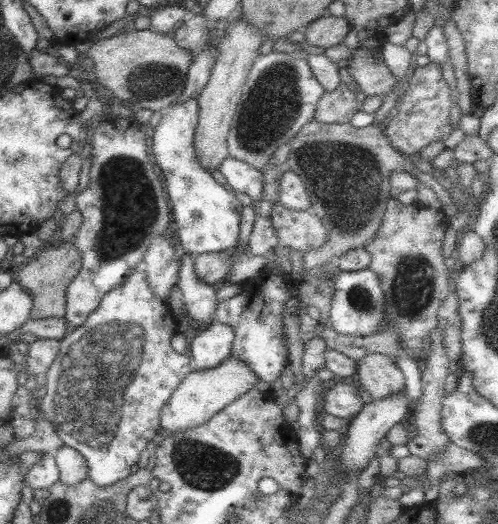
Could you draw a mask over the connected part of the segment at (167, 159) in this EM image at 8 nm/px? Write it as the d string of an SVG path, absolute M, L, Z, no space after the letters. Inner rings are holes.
M198 98L174 103L163 110L160 124L153 133L151 151L164 182L170 211L175 218L175 237L192 255L232 251L240 234L240 211L243 205L226 185L219 184L196 156L194 137L198 126Z

